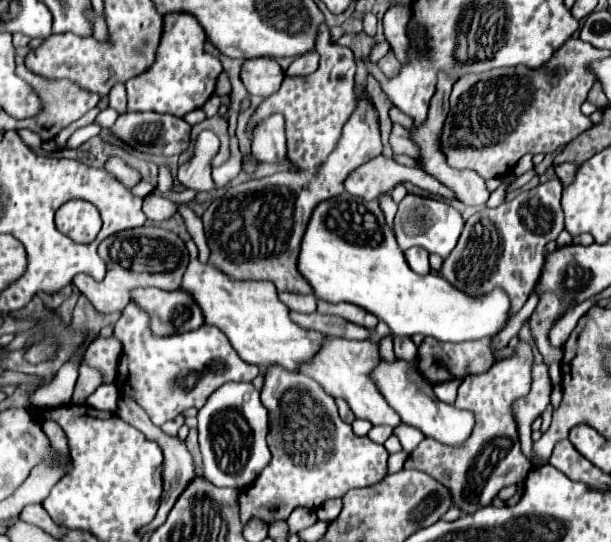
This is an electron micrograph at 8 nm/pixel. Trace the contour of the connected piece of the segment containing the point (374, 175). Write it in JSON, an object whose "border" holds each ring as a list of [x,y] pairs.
{"border":[[[383,155],[357,167],[351,173],[351,177],[345,179],[343,187],[347,193],[371,201],[371,199],[377,199],[379,193],[389,191],[393,185],[397,185],[401,181],[411,181],[413,185],[427,189],[429,193],[443,195],[447,199],[455,199],[451,195],[451,191],[445,185],[441,185],[437,179],[431,179],[431,175],[427,175],[415,167],[399,165],[391,157],[383,157]]]}

